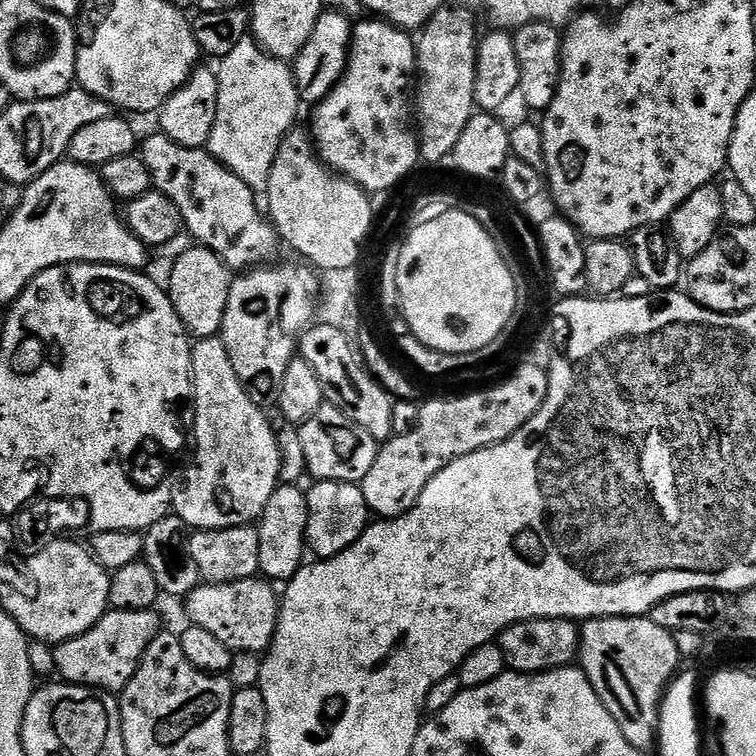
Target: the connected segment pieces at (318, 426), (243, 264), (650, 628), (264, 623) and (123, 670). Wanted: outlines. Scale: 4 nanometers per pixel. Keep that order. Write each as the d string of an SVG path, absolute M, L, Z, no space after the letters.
M325 402L305 424L299 425L302 451L306 454L306 466L315 480L337 480L359 484L366 478L378 451L378 441L369 432L362 430L342 410Z
M155 134L148 141L143 141L142 155L146 162L146 170L150 172L152 187L157 192L166 194L184 219L187 235L199 247L210 249L221 260L225 268L236 274L243 274L253 268L268 266L277 259L282 241L275 228L266 219L265 213L256 209L257 193L242 182L236 174L230 171L222 162L218 162L208 151L202 148L183 148L178 142L170 142L163 134Z
M648 616L594 618L583 621L579 630L579 668L590 678L602 706L610 710L610 718L618 722L626 742L635 748L651 749L657 743L661 697L682 663L675 635L654 626Z
M253 578L242 582L226 582L225 584L201 583L199 588L183 601L184 608L193 625L214 634L222 646L226 646L234 654L267 652L276 633L276 623L280 613L278 592L264 578Z
M109 610L103 618L86 634L78 638L70 638L66 642L55 645L57 673L64 676L69 684L83 684L86 688L95 688L102 692L119 694L134 678L140 665L146 646L161 631L162 624L156 617L155 611L147 612L118 612Z

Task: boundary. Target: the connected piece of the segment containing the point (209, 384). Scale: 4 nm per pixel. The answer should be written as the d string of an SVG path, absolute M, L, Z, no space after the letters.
M219 335L197 339L192 345L190 404L196 407L196 421L190 424L191 439L196 439L196 465L175 493L175 515L192 530L237 528L259 521L280 484L280 447L274 424L264 417L265 409L246 398Z

